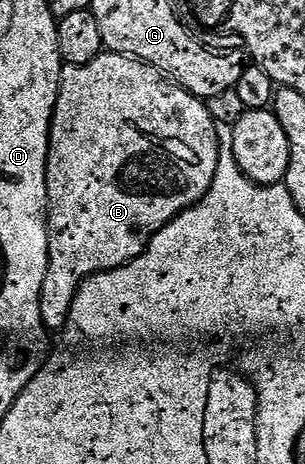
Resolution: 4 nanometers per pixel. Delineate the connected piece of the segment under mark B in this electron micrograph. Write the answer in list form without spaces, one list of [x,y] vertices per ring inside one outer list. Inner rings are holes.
[[[102,51],[91,62],[83,66],[65,64],[61,70],[59,98],[53,111],[53,121],[49,131],[49,157],[47,158],[47,202],[49,203],[49,261],[47,274],[43,278],[43,290],[39,302],[39,314],[43,318],[46,329],[64,329],[71,302],[79,290],[79,286],[87,278],[100,272],[115,270],[143,254],[149,249],[151,238],[163,230],[184,208],[197,204],[207,194],[211,182],[215,178],[215,166],[219,166],[219,142],[217,141],[217,125],[213,123],[211,114],[205,109],[205,101],[193,96],[185,88],[181,88],[166,78],[157,69],[144,64],[142,60],[134,60],[132,56],[121,56],[117,52]]]

